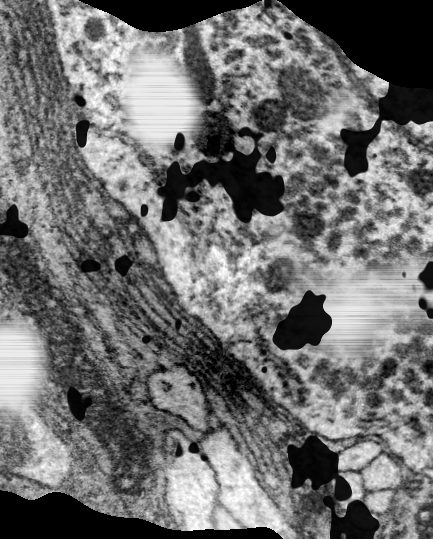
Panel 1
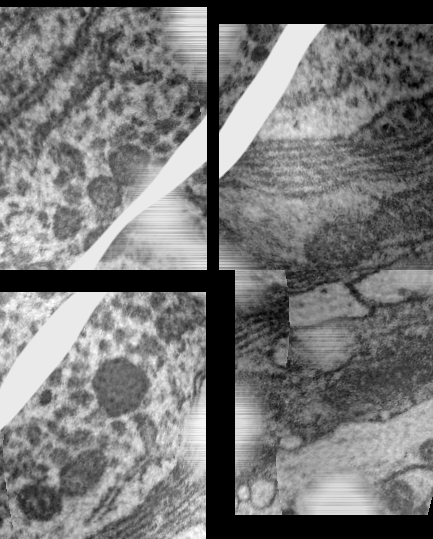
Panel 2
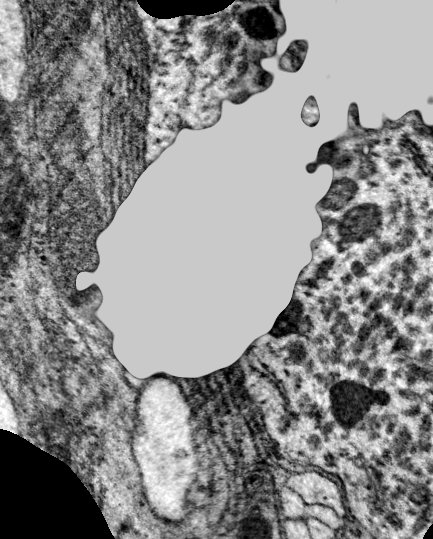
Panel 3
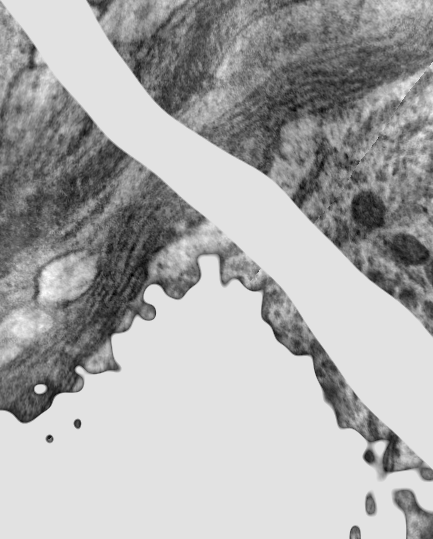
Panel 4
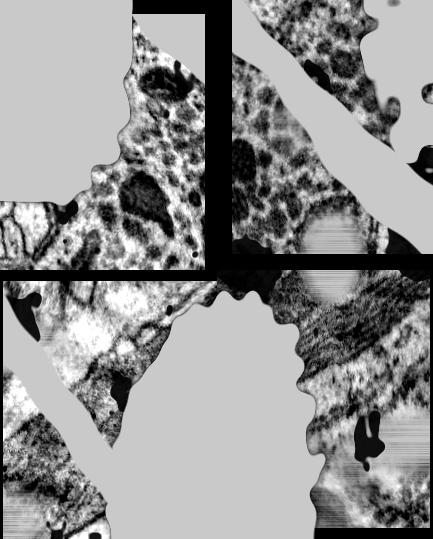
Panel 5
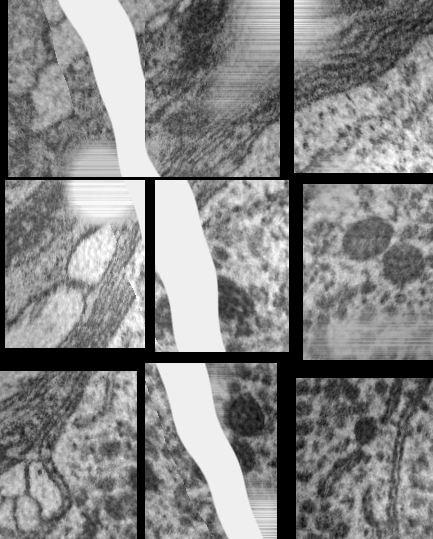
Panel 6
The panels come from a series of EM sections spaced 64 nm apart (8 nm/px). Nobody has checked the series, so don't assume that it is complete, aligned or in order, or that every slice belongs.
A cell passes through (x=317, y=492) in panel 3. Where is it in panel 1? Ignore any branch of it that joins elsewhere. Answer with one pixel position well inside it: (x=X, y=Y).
(x=355, y=457)

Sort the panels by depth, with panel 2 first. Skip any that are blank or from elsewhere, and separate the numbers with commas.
2, 3, 5, 6, 4, 1

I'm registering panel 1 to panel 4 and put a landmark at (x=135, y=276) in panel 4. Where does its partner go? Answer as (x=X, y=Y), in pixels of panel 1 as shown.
(x=197, y=330)

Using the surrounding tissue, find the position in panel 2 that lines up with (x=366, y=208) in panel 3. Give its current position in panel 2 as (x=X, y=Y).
(x=115, y=165)

